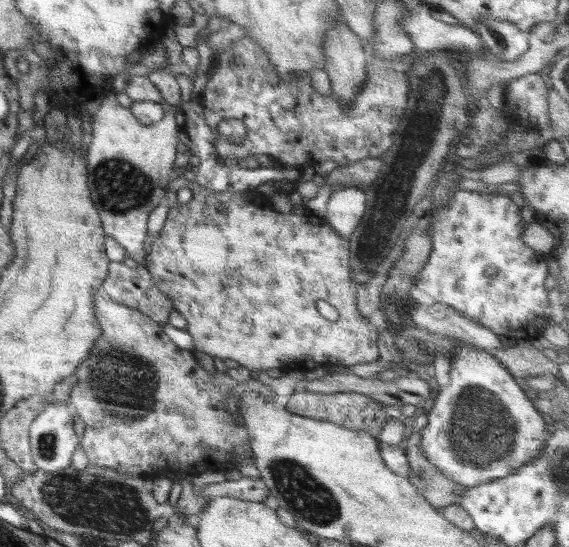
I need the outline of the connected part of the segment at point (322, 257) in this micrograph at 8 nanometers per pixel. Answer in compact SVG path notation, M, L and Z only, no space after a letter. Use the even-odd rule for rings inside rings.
M184 176L172 179L168 190L165 193L164 201L169 206L168 215L162 229L160 237L156 237L150 245L150 253L145 257L146 267L154 284L168 296L168 300L174 304L174 310L181 313L188 322L185 330L193 337L195 348L203 351L209 356L216 356L222 360L231 359L240 366L251 370L267 370L280 369L284 372L301 370L308 372L318 368L326 368L328 366L352 366L364 363L373 363L379 361L379 349L377 347L378 333L376 327L362 317L356 309L357 286L355 286L349 278L350 273L350 244L348 238L338 235L327 223L325 218L321 218L313 214L311 211L304 211L301 214L290 211L288 213L278 213L270 207L270 196L262 196L253 191L236 191L236 192L214 192L206 187L202 187L195 180L186 180ZM188 187L192 191L192 199L186 204L178 203L176 194L179 189ZM324 299L333 305L338 313L338 320L335 322L325 319L318 309L316 309L316 301Z

